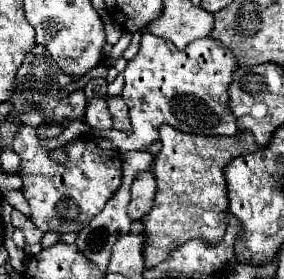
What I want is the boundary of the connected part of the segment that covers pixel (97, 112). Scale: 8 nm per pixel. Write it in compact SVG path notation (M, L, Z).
M91 99L87 105L87 111L85 111L85 121L93 129L111 129L113 121L111 121L111 113L107 109L107 101L105 99Z

